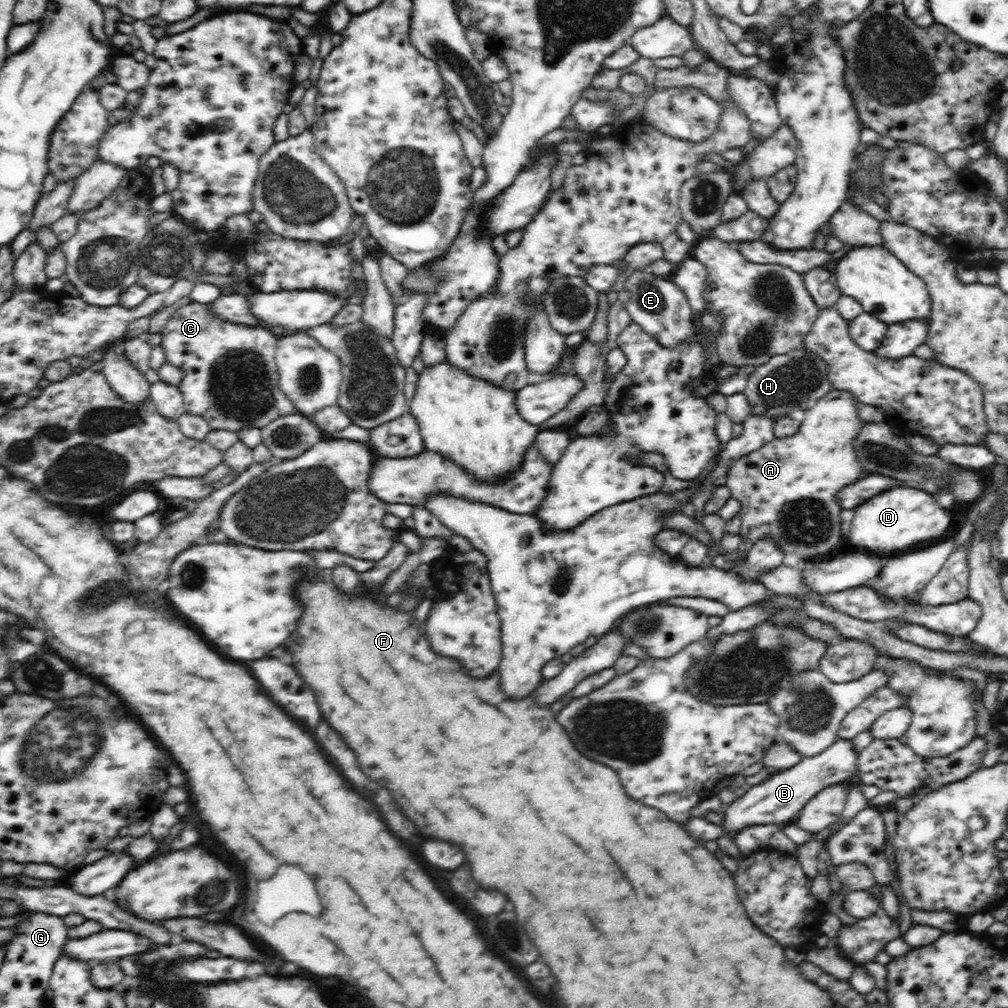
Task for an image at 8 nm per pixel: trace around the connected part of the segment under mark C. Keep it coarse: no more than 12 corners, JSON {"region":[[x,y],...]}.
{"region":[[178,308],[161,331],[186,413],[261,429],[294,413],[279,336]]}

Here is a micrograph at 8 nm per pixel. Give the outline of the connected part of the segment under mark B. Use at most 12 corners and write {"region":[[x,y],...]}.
{"region":[[838,738],[726,805],[724,836],[779,828],[826,786],[852,778],[857,754]]}

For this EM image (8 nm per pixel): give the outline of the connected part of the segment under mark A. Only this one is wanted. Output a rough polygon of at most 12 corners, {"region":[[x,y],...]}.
{"region":[[850,391],[730,462],[740,538],[803,561],[846,548],[838,492],[867,473]]}

